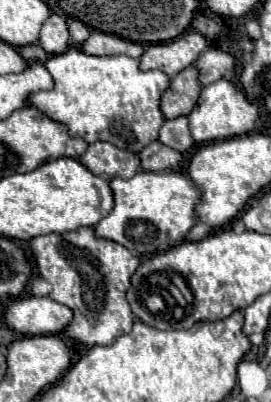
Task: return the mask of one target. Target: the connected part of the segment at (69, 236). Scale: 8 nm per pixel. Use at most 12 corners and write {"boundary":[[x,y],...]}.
{"boundary":[[92,227],[32,239],[66,333],[92,347],[132,331],[140,257]]}

